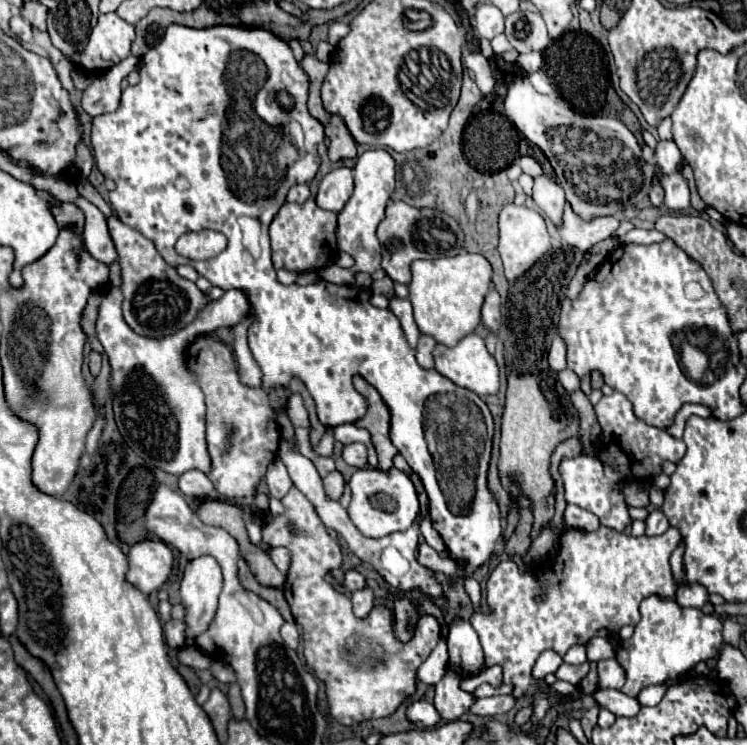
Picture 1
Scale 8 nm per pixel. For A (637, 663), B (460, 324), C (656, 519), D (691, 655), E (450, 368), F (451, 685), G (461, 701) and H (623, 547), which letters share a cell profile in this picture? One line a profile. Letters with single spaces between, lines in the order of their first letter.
A D
B
C
E
F G
H

